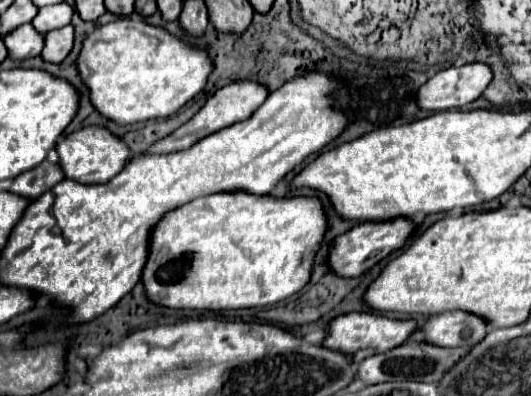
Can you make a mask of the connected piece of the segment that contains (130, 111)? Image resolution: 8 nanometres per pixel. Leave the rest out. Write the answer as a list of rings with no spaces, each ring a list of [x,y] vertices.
[[[120,17],[108,25],[98,27],[90,33],[80,49],[76,59],[76,69],[82,83],[88,87],[92,107],[106,119],[118,125],[132,125],[138,121],[168,117],[176,113],[184,103],[188,103],[200,89],[204,89],[208,75],[212,73],[212,61],[204,51],[198,51],[178,39],[174,39],[168,31],[160,27],[152,27],[140,19]]]

